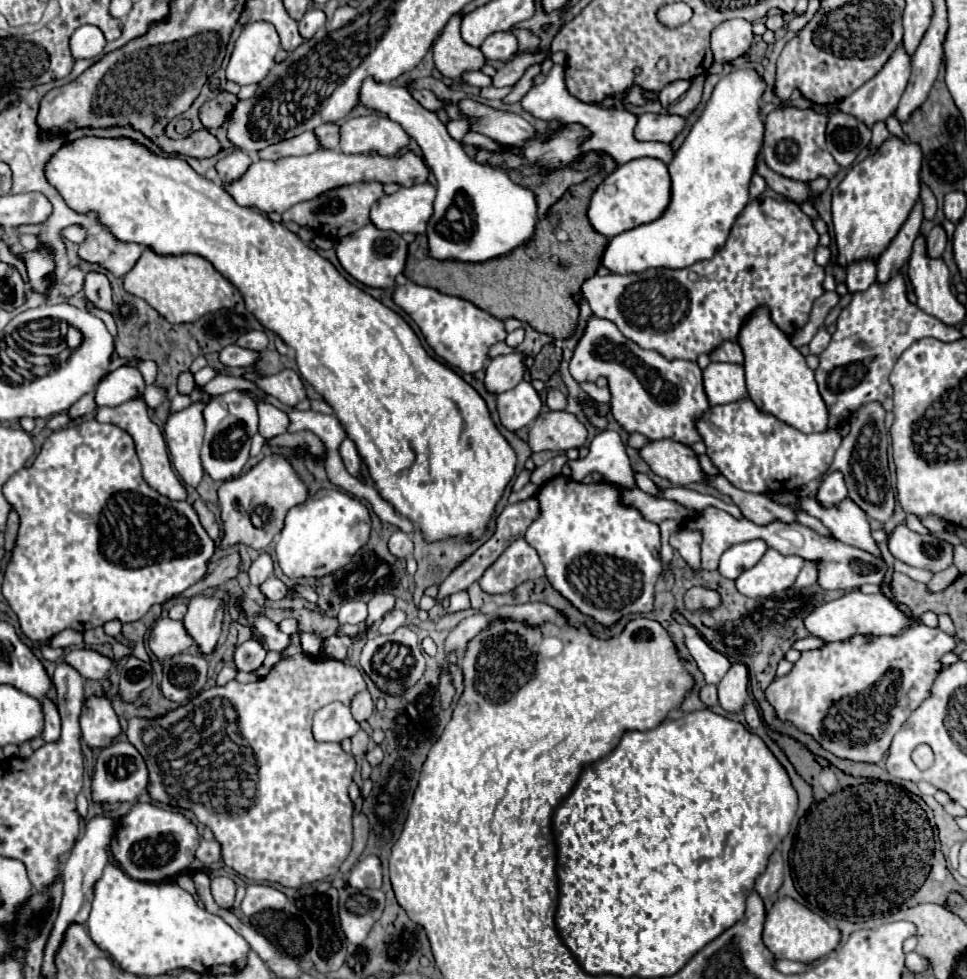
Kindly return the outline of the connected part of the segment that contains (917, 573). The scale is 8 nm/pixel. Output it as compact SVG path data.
M895 562L895 570L897 572L903 572L903 574L907 574L907 576L911 576L913 580L917 580L917 582L929 582L931 578L933 578L933 574L929 572L929 570L919 570L919 568L911 568L911 566L907 566L907 564L903 564L903 562Z

